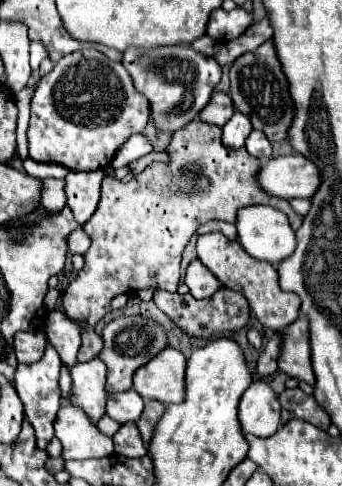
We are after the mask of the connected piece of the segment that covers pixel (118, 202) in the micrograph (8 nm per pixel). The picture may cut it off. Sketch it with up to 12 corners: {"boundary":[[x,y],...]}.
{"boundary":[[196,117],[170,163],[104,177],[92,245],[64,295],[78,361],[118,293],[176,291],[202,223],[272,205],[260,161]]}

